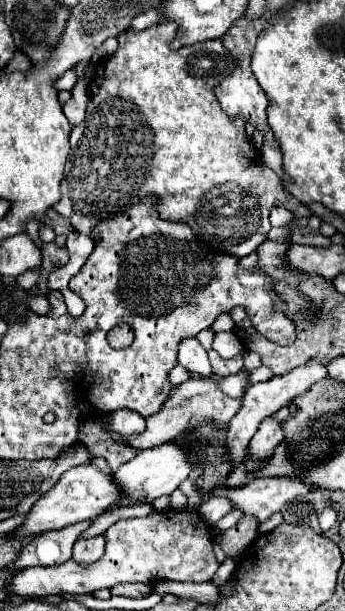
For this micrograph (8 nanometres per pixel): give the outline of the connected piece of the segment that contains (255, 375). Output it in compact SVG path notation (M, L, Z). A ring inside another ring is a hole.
M261 365L258 369L254 369L254 371L252 371L252 375L250 375L250 385L267 381L273 376L274 373L272 373L268 367Z

